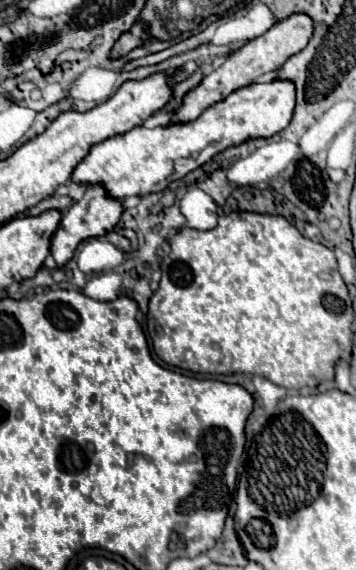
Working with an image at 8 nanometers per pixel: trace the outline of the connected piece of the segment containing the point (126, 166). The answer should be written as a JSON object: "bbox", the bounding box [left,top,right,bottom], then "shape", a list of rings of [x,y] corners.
{"bbox":[72,79,296,199],"shape":[[[272,79],[266,83],[252,83],[248,87],[242,87],[238,91],[234,91],[228,99],[208,107],[198,119],[188,121],[188,123],[172,123],[172,125],[164,125],[164,127],[154,127],[154,129],[146,129],[146,127],[136,127],[130,129],[128,133],[110,137],[98,145],[94,145],[90,149],[90,153],[80,161],[80,165],[74,169],[72,179],[74,181],[82,181],[82,183],[100,183],[106,187],[108,195],[116,197],[116,199],[126,199],[130,195],[148,195],[148,193],[156,193],[166,189],[172,181],[182,179],[186,173],[202,167],[204,163],[212,161],[212,157],[232,145],[240,145],[248,139],[268,139],[280,131],[284,131],[290,121],[292,121],[292,113],[296,107],[296,85],[292,85],[292,81],[288,79]]]}

